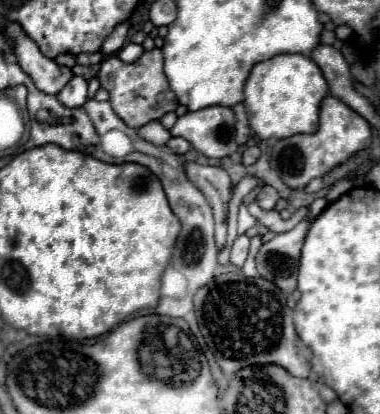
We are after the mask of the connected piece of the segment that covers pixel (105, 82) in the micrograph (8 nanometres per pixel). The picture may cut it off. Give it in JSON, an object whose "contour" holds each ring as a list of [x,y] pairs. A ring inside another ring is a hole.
{"contour":[[[152,48],[144,52],[136,62],[126,64],[118,56],[108,56],[100,64],[100,86],[110,94],[110,104],[114,112],[130,126],[130,128],[142,128],[144,124],[152,120],[160,120],[166,112],[176,110],[178,102],[174,92],[168,86],[166,74],[164,74],[164,60],[160,48]]]}

